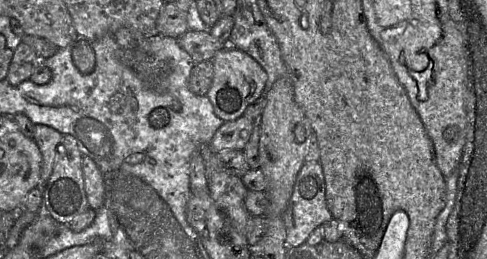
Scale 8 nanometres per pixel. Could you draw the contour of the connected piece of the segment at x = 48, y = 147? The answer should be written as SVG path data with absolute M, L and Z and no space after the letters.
M34 125L33 139L42 155L42 167L39 187L43 190L48 182L57 157L57 147L63 134L46 125Z

